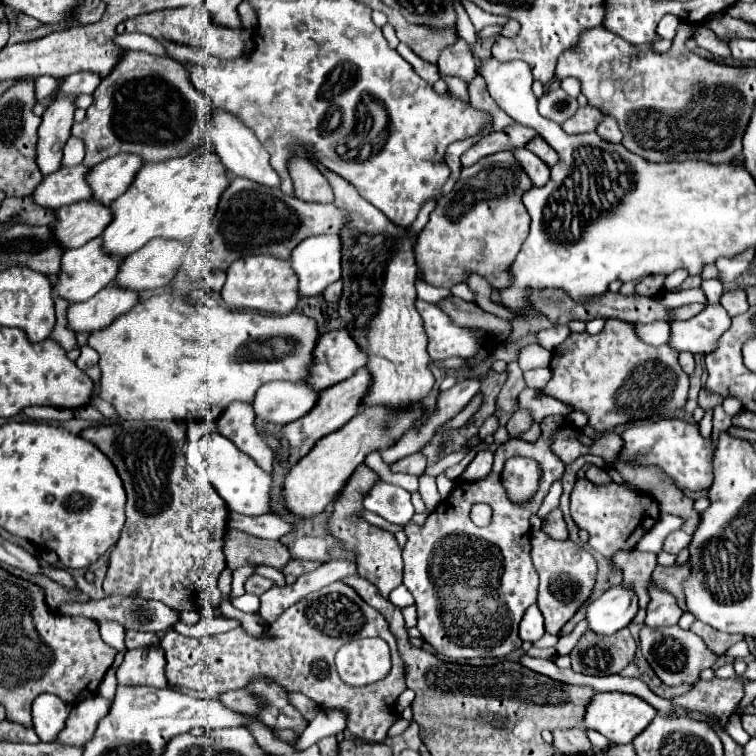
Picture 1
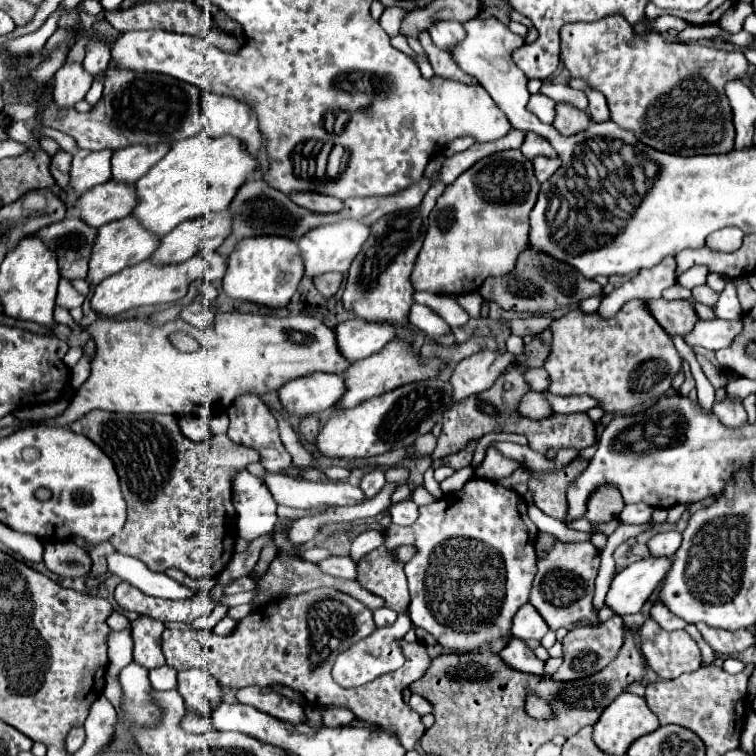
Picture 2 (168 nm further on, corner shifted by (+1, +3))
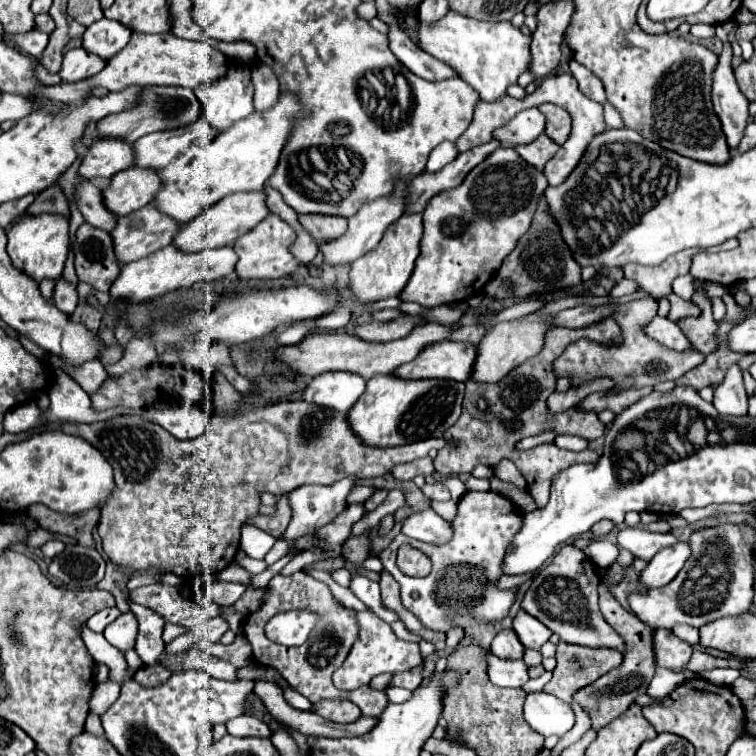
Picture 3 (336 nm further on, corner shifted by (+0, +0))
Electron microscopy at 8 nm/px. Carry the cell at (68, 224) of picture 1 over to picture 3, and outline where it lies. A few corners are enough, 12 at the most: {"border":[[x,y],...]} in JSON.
{"border":[[154,168],[118,172],[102,192],[116,216],[150,204],[162,190]]}

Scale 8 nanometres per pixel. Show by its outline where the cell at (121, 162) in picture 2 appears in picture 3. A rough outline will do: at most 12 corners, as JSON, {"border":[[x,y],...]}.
{"border":[[202,116],[184,128],[134,142],[134,166],[162,170],[200,136],[216,136]]}

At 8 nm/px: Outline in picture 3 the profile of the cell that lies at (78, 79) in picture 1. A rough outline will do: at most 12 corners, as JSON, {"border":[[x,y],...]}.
{"border":[[102,18],[86,28],[84,48],[104,60],[118,54],[132,30]]}

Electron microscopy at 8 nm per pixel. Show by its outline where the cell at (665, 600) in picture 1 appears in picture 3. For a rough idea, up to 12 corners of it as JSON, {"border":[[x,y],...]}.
{"border":[[674,626],[678,638],[690,646],[698,644],[698,628]]}

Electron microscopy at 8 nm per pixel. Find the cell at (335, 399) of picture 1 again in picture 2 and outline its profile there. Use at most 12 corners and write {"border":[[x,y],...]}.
{"border":[[401,339],[345,371],[333,409],[431,379],[441,361],[417,359]]}

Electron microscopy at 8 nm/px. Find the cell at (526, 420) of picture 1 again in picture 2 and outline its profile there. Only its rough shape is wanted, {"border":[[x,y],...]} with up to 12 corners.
{"border":[[529,391],[519,401],[519,415],[541,421],[553,411],[541,393]]}

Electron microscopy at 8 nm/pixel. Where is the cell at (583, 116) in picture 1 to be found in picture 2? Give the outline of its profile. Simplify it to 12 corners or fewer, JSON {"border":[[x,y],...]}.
{"border":[[559,103],[553,125],[561,135],[585,131],[587,111]]}

